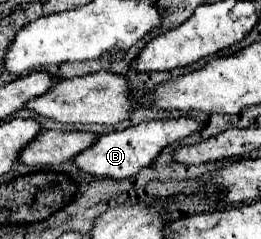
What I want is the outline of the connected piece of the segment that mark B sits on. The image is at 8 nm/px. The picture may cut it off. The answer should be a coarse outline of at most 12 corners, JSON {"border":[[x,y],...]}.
{"border":[[153,120],[99,136],[73,158],[93,178],[131,178],[161,150],[201,130]]}

